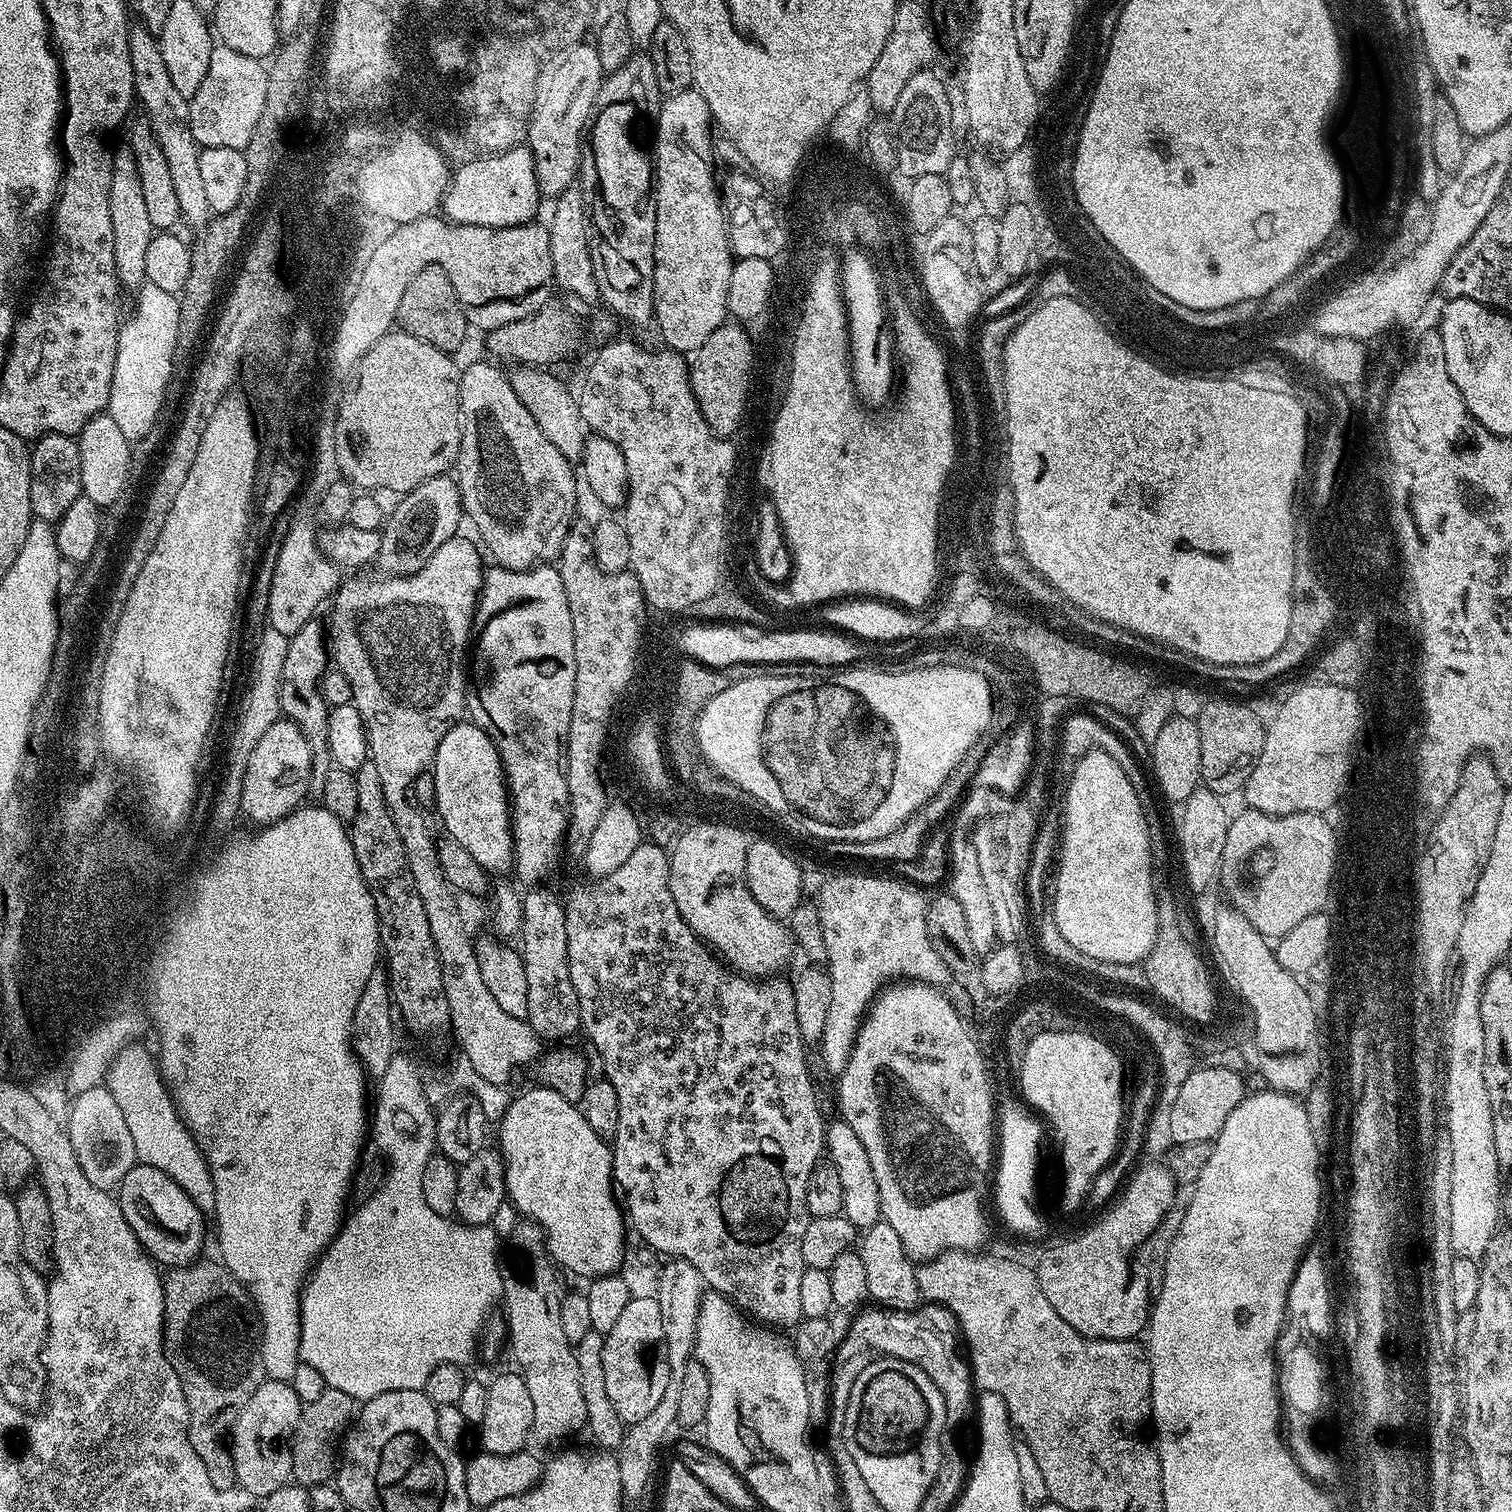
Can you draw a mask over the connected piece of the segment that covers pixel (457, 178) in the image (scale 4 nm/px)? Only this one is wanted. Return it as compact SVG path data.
M521 146L496 156L461 163L457 172L455 169L451 173L444 192L443 215L454 224L477 224L487 228L513 228L533 223L537 219L542 193L532 161L530 149Z

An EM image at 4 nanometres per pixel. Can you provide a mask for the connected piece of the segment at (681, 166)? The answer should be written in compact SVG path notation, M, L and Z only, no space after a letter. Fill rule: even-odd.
M676 90L671 93L672 97L660 108L660 113L656 116L656 148L654 144L654 203L656 206L656 237L654 238L654 286L656 287L656 307L654 309L654 320L660 324L660 332L664 335L664 340L669 349L681 354L694 354L729 319L728 311L728 291L730 290L730 274L734 257L732 249L728 247L728 225L724 215L724 205L718 187L718 176L716 180L717 165L713 157L714 136L708 133L708 127L713 127L712 115L708 112L706 102L701 98L699 92L695 90Z

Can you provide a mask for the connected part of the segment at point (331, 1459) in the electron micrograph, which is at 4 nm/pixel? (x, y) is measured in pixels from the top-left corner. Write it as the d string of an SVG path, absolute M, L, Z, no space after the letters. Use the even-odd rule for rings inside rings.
M325 1387L324 1393L314 1398L314 1402L303 1405L300 1421L296 1423L296 1433L292 1436L290 1445L292 1480L296 1484L303 1486L327 1484L333 1479L338 1468L338 1445L341 1443L342 1433L349 1427L350 1417L353 1415L352 1407L354 1401L350 1394L342 1394L342 1390L329 1387Z

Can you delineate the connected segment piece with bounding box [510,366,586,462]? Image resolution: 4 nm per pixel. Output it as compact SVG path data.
M516 366L510 372L510 379L514 386L514 394L522 398L522 406L534 414L534 422L538 422L538 430L550 438L550 443L558 446L562 458L569 462L579 462L582 458L586 429L584 421L580 418L580 405L577 397L568 393L568 388L556 376L544 372L540 366Z

